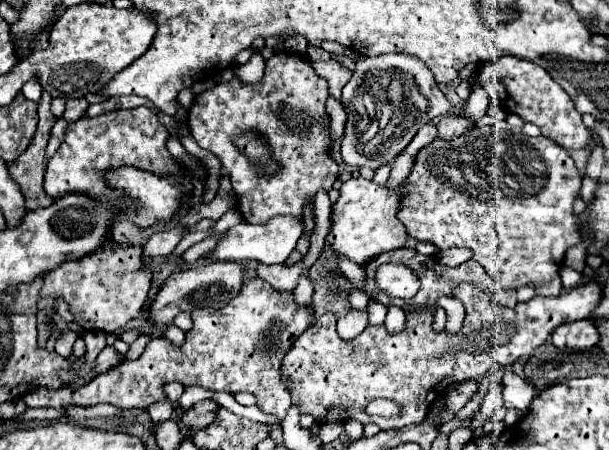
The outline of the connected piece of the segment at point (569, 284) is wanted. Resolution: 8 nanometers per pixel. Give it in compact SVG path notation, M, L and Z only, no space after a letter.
M562 265L562 267L560 267L559 275L562 281L562 286L567 289L572 289L575 286L580 285L582 279L584 279L582 273L578 273L568 265Z

